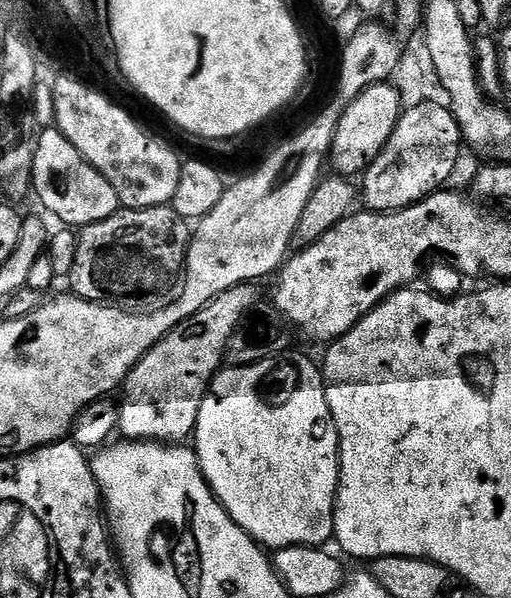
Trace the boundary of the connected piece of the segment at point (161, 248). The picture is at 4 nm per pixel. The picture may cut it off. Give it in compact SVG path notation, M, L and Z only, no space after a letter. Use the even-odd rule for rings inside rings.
M173 206L143 207L141 209L119 209L115 215L99 223L93 223L77 232L76 265L68 276L74 282L73 294L79 299L107 305L126 305L133 295L143 291L150 295L158 291L174 274L183 270L186 250L190 248L191 228L178 216Z

